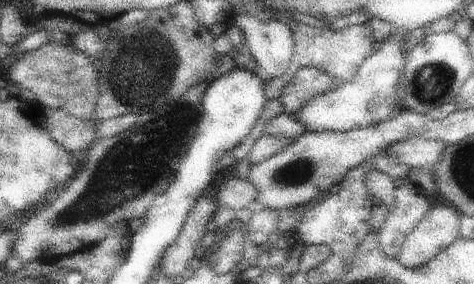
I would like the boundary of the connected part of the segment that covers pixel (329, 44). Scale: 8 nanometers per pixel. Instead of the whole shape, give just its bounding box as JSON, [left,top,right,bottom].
[265,20,377,100]

